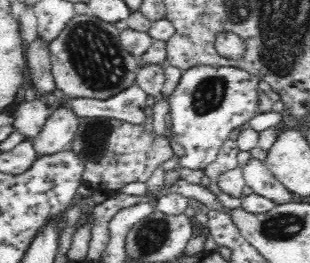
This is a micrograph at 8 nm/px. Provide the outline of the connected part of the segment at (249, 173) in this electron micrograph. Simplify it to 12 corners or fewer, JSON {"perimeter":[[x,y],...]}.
{"perimeter":[[251,158],[240,168],[245,185],[278,205],[292,194],[263,161]]}

